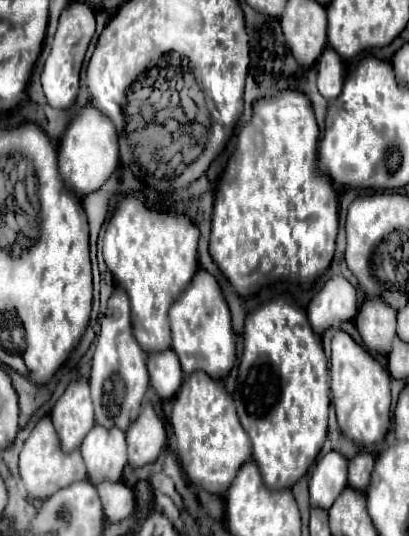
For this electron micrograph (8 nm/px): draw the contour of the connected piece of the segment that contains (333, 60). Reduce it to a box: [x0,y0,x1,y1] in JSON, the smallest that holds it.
[316,47,344,101]

